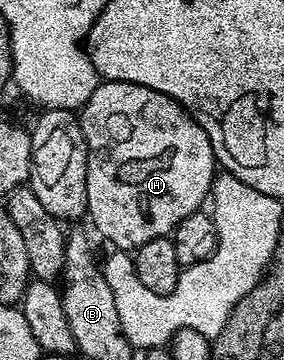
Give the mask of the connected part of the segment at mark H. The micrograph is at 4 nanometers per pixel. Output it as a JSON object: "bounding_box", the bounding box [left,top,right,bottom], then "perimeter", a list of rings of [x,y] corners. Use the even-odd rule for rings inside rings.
{"bounding_box":[80,80,216,252],"perimeter":[[[102,80],[99,81],[96,92],[92,92],[89,102],[82,107],[80,121],[86,141],[86,155],[88,156],[88,164],[86,165],[86,214],[88,218],[94,221],[95,228],[114,245],[111,247],[122,252],[133,252],[138,247],[148,244],[148,240],[173,235],[174,229],[180,224],[180,220],[184,220],[184,216],[190,216],[203,209],[204,203],[202,201],[207,201],[210,188],[213,186],[216,177],[214,149],[204,132],[204,128],[200,128],[200,124],[196,124],[193,116],[179,102],[164,96],[164,92],[156,92],[152,88],[144,88],[140,84]]]}

